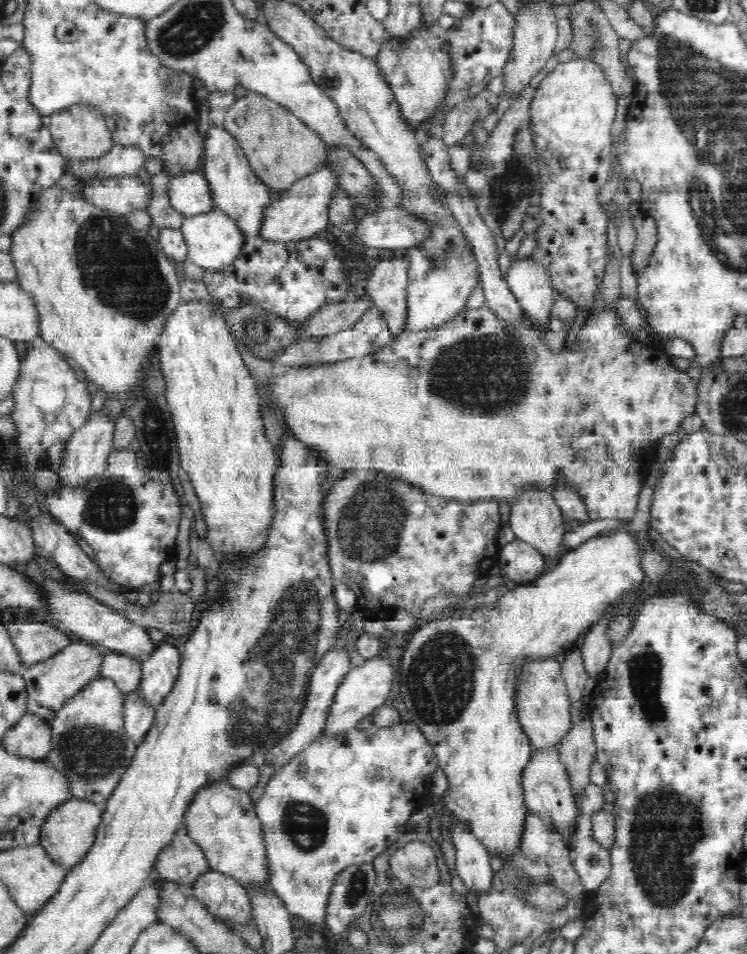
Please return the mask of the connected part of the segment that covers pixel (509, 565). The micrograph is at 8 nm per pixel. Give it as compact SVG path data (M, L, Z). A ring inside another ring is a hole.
M518 538L502 547L498 567L503 576L517 585L534 582L548 570L544 557Z

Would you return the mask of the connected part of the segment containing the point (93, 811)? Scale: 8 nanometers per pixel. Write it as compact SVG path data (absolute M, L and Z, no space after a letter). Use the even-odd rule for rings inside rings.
M72 798L48 816L41 833L40 844L48 851L52 861L70 869L84 860L96 843L106 805L106 801L94 803L90 800Z

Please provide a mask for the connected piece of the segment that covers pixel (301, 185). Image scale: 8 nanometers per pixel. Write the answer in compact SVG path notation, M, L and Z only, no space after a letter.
M324 166L283 189L276 198L270 197L261 210L261 221L256 236L272 244L288 244L316 237L329 224L327 208L330 193L338 185L333 174Z

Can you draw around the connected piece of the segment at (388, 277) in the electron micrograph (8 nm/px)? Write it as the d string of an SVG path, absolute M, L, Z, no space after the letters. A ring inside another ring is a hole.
M403 259L382 260L374 268L366 286L369 298L378 305L396 338L408 332L410 320L407 270L408 265Z

